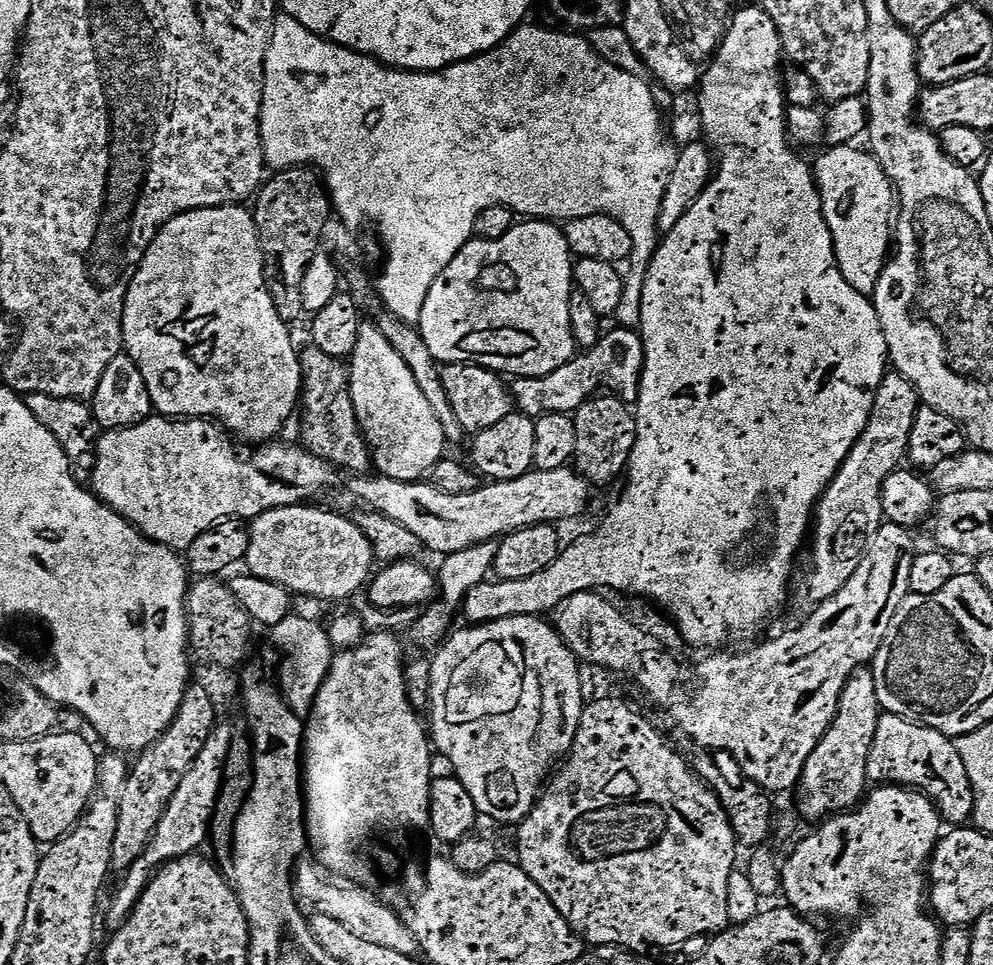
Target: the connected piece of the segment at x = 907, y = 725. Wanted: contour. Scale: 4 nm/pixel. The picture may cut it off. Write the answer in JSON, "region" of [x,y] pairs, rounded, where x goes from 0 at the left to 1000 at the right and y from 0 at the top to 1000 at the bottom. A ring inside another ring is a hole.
{"region":[[[887,741],[884,761],[874,787],[874,807],[882,815],[907,815],[926,821],[937,827],[956,855],[971,856],[982,847],[983,824],[977,810],[977,798],[973,798],[973,790],[969,790],[966,770],[958,762],[949,761],[930,748],[915,746],[912,742]]]}

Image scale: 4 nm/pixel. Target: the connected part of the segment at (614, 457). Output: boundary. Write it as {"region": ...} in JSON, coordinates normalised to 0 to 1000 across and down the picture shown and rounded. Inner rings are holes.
{"region":[[[604,408],[601,415],[588,419],[584,428],[579,428],[580,437],[580,462],[578,465],[578,485],[583,489],[593,503],[614,502],[624,493],[629,492],[632,485],[632,476],[640,461],[640,432],[633,420],[627,419],[623,410],[619,408]]]}

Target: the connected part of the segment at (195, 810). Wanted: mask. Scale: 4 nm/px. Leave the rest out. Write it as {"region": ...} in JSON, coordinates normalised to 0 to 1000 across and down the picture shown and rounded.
{"region":[[[219,753],[210,762],[200,776],[199,782],[193,790],[185,804],[181,817],[177,820],[161,855],[157,865],[151,875],[145,880],[143,886],[136,892],[138,894],[129,904],[125,917],[117,924],[117,934],[113,937],[113,949],[120,955],[128,954],[129,950],[137,944],[141,932],[145,930],[146,922],[153,916],[154,910],[161,901],[168,898],[174,891],[183,891],[187,887],[200,884],[201,878],[211,870],[211,855],[218,846],[218,836],[224,824],[224,816],[230,795],[230,781],[234,776],[233,753]]]}

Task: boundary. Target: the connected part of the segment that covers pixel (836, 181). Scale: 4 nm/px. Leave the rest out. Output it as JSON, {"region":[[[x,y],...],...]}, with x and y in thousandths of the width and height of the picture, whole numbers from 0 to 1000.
{"region":[[[862,151],[835,152],[834,159],[826,167],[821,167],[820,177],[822,191],[826,195],[830,225],[840,247],[844,276],[852,292],[856,292],[856,296],[860,296],[864,305],[878,309],[882,306],[882,296],[900,253],[900,217],[903,215],[904,204],[881,162],[873,156],[865,158],[864,154]]]}

